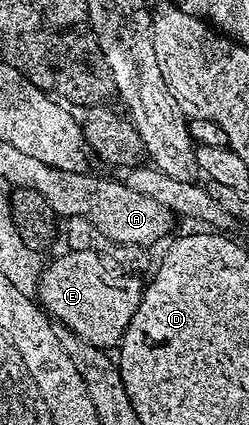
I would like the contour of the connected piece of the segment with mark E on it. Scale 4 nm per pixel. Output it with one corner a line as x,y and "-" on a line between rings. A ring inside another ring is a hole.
65,251
62,257
55,258
50,265
48,262
42,268
41,277
37,280
36,300
57,325
66,325
79,340
94,345
96,349
112,350
112,345
113,348
120,346
121,336
142,301
145,286
138,274
127,273
120,276
112,271
117,272
110,268
102,254
91,251

